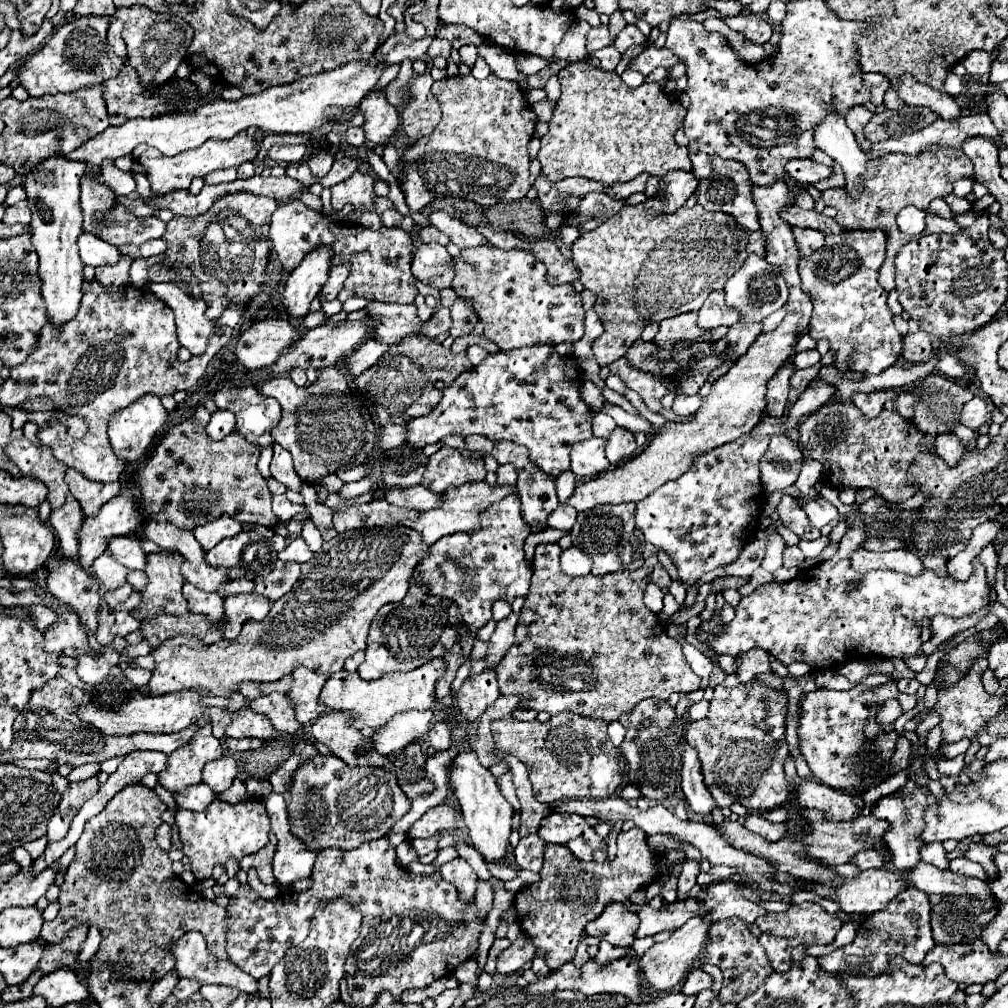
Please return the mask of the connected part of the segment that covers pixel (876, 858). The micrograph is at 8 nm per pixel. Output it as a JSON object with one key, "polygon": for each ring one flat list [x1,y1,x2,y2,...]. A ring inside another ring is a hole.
{"polygon":[[866,850,862,854,858,854,852,862,860,868,860,870,866,870,866,868,886,868,886,870,892,870,892,864,884,862,880,858,882,854,878,850]]}

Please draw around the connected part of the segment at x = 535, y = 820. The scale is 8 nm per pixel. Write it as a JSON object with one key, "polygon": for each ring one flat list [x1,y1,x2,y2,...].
{"polygon":[[500,748,494,750,494,754,505,761,512,773,512,780,519,800,520,809,520,827,518,829,520,838,530,834,537,834,540,821,544,816,552,813,552,808,556,803,544,804,536,800,532,792,532,785,529,781,529,773,525,765,516,757,510,756,508,752,502,752]]}

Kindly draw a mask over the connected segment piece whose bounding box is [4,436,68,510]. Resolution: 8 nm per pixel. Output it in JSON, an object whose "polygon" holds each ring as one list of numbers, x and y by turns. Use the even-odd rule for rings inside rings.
{"polygon":[[26,436,20,440,12,440,4,448,6,456,20,468,24,478,36,478,46,484,48,488,48,502,50,508,56,510,66,502,68,486,64,480,66,468,58,462,52,454,52,446,44,446,42,442,32,444]]}

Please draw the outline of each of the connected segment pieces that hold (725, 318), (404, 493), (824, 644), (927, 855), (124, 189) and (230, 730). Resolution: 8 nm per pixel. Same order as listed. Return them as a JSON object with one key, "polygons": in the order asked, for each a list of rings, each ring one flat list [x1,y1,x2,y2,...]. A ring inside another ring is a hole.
{"polygons":[[[714,290,698,310,698,326,702,330,718,328,718,326,732,326,738,322,738,310,724,302,724,290]],[[410,486,410,488,394,488,386,492,386,500,398,506,406,506,406,508,416,508,420,512,428,510,428,508,438,508,440,494,428,490,426,486]],[[852,522,848,532,838,544,836,554,810,568,808,572,796,576,790,582,774,582,764,584,756,588,750,596,742,598,736,606,736,616,730,624,726,624,726,630,714,638,714,650,718,654,728,656,742,656,752,648,762,648,770,652,778,662,784,666,792,662,806,662,814,670,830,670,838,664,850,662,850,660,876,660,876,658,906,658,906,656,920,656,922,654,922,640,920,640,920,624,922,618,934,618,936,614,946,616,968,616,978,612,982,606,988,604,990,588,986,586,986,572,978,568,974,576,966,582,958,582,950,576,938,576,934,570,924,568,918,576,900,574,894,570,870,570,866,574,860,574,852,568,850,556,852,552,864,550,864,542,870,538,870,534,864,530,864,524],[848,584,854,588,848,592]],[[940,842,924,844,924,846,920,848,920,856,922,856,922,860,926,860,926,862,930,862,930,864,948,868,948,858,946,858,946,852,944,852,944,848,942,848]],[[106,162,106,166,102,166,102,178,104,182,110,186,110,190,116,196,128,196,132,192,136,192,136,182,132,178,132,172,122,172,114,166,114,162]],[[250,708,240,710,234,718,232,724,226,728,226,736,232,738,260,738,266,740,274,734,274,726,270,724,270,718,264,714,258,714]]]}

